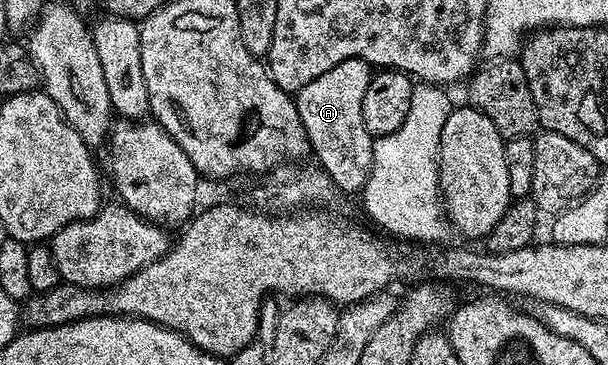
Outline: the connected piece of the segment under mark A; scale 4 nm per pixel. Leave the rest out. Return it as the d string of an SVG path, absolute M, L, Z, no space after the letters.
M341 60L341 64L329 68L329 72L321 72L317 80L309 80L294 95L314 161L333 180L336 191L342 193L344 190L358 195L373 168L375 139L365 128L365 116L361 116L361 100L365 100L365 88L369 88L372 73L373 67L365 60Z

